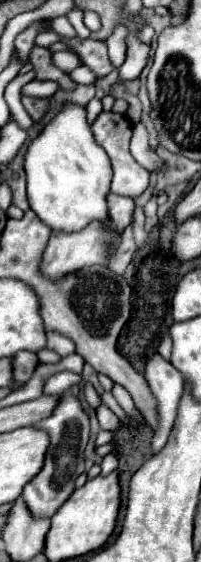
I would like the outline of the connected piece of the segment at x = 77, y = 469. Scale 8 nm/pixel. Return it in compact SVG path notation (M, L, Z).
M62 392L52 414L40 420L36 428L48 434L50 444L46 450L42 470L24 486L22 498L30 508L30 512L40 516L52 516L74 492L74 482L84 472L84 448L90 438L90 422L88 422L88 414L80 406L80 400L68 392Z

